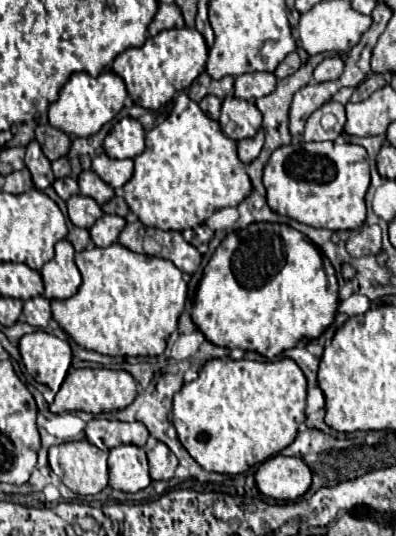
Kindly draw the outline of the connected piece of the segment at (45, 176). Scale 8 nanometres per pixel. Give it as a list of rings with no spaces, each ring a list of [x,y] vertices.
[[[31,140],[27,144],[27,152],[25,152],[25,164],[33,176],[35,188],[45,190],[53,184],[53,172],[51,172],[51,162],[47,160],[47,156],[41,152],[41,146],[37,140]]]

